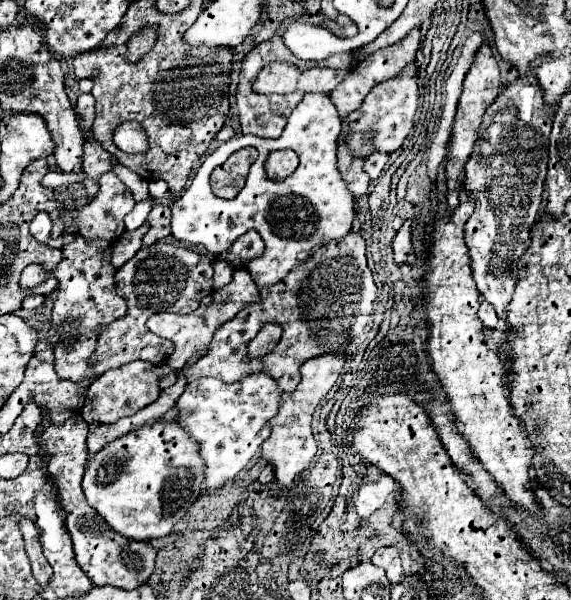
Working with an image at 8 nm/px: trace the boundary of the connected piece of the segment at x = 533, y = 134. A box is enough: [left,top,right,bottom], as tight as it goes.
[465,73,553,319]

